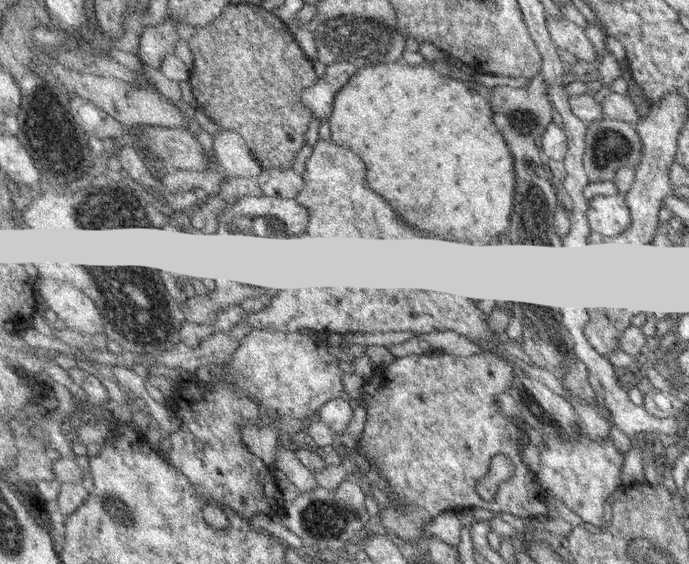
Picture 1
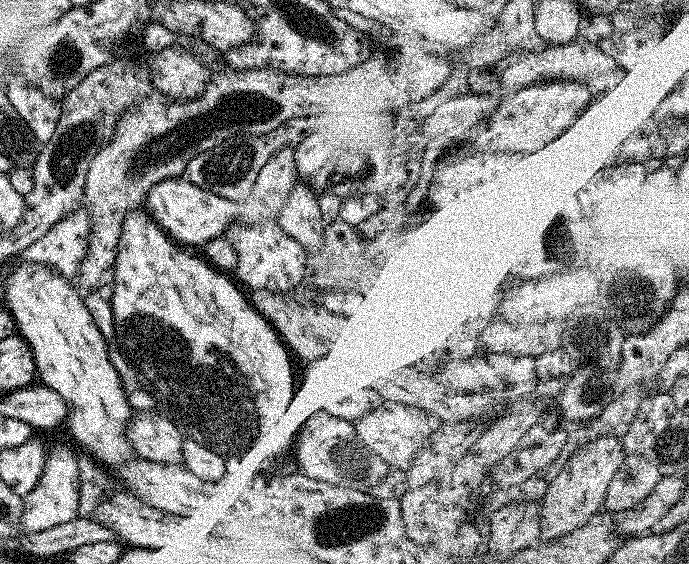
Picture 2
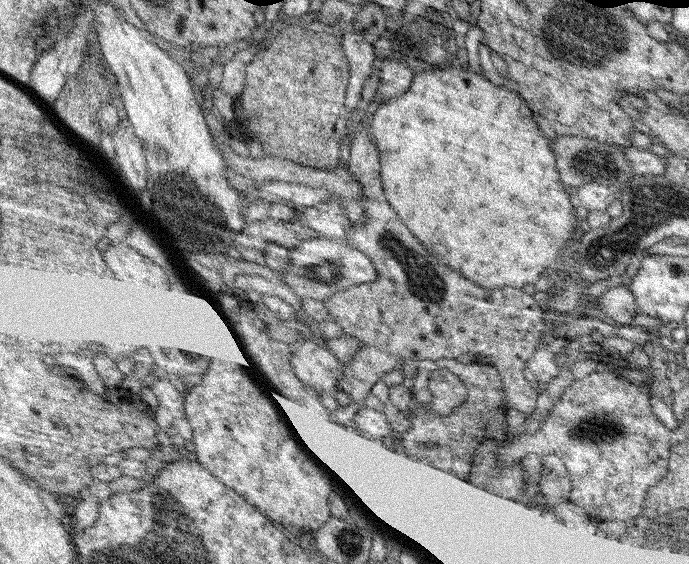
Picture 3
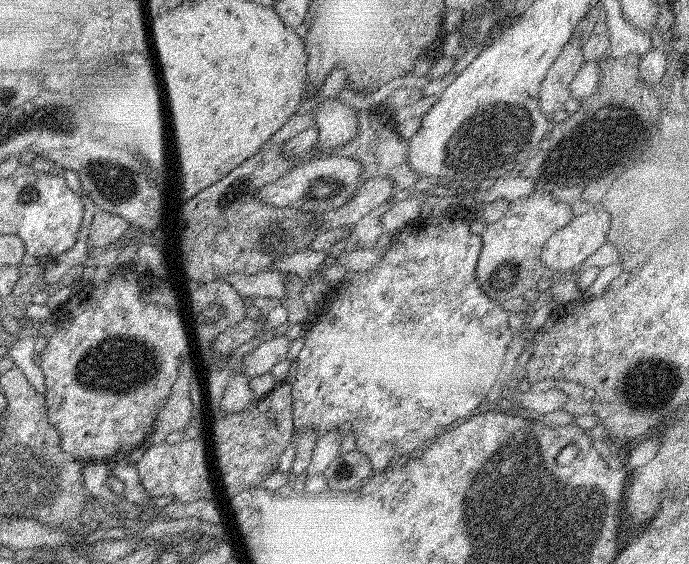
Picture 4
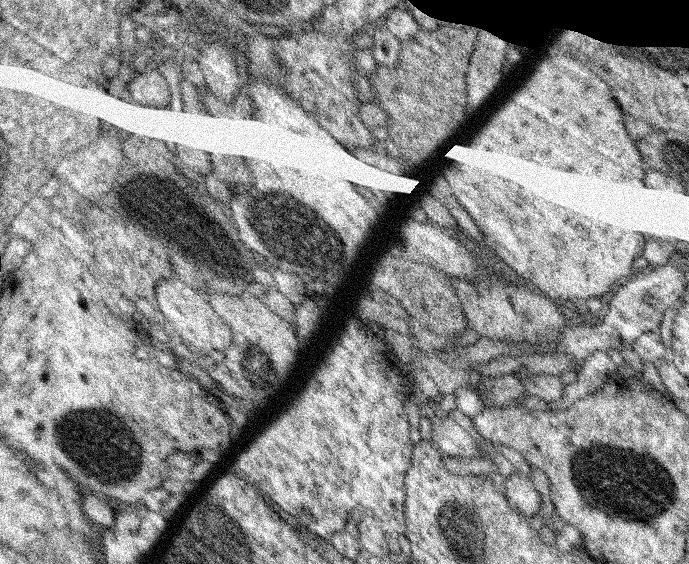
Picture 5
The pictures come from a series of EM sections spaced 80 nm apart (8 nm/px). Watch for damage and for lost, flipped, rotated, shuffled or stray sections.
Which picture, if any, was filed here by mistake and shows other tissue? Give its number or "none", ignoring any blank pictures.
2

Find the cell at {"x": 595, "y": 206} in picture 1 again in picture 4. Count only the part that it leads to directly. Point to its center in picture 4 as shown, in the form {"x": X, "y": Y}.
{"x": 37, "y": 209}

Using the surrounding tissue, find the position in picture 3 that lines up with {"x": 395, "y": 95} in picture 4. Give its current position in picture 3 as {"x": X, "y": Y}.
{"x": 282, "y": 169}

